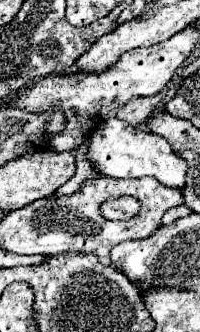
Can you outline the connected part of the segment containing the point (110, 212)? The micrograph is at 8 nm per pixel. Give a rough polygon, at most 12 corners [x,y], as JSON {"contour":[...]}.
{"contour":[[110,198],[102,204],[106,220],[130,220],[138,214],[136,198]]}

